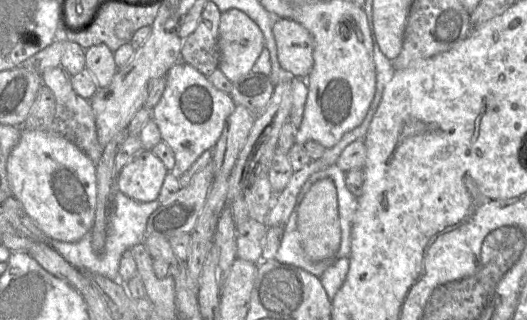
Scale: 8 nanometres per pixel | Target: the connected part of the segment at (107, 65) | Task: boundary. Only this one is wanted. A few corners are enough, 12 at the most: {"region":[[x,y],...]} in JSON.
{"region":[[105,45],[86,49],[86,69],[99,88],[108,86],[118,68]]}

